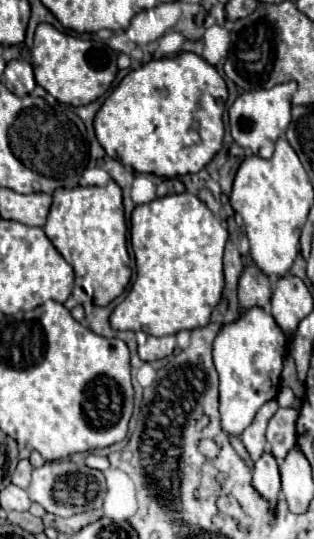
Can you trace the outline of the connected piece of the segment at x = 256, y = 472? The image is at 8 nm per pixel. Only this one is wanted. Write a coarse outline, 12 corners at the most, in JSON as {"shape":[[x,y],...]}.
{"shape":[[264,453],[252,469],[252,487],[274,507],[280,497],[276,459]]}

